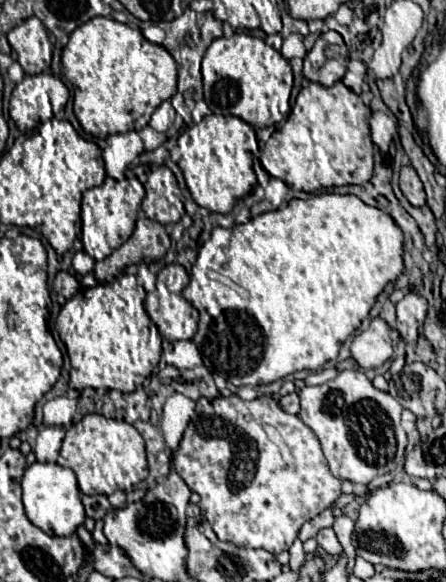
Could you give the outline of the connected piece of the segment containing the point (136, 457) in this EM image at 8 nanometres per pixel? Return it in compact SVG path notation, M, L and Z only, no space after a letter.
M99 413L85 415L67 431L61 457L65 465L75 471L79 489L85 495L111 495L117 489L129 491L149 475L145 443L139 431L127 421L105 419Z

